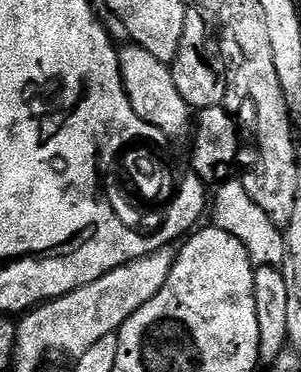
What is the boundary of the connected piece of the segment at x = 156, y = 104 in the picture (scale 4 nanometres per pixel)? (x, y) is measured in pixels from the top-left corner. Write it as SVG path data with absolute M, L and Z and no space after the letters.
M130 42L127 45L126 49L122 48L118 53L118 65L122 71L128 102L132 102L132 110L136 110L136 114L140 114L140 118L144 118L144 122L148 122L153 131L163 132L171 141L182 140L185 136L187 139L192 132L192 109L184 102L184 98L180 98L180 90L176 90L176 82L172 82L170 65L152 58L152 54L148 54L148 50L144 50L139 44Z

